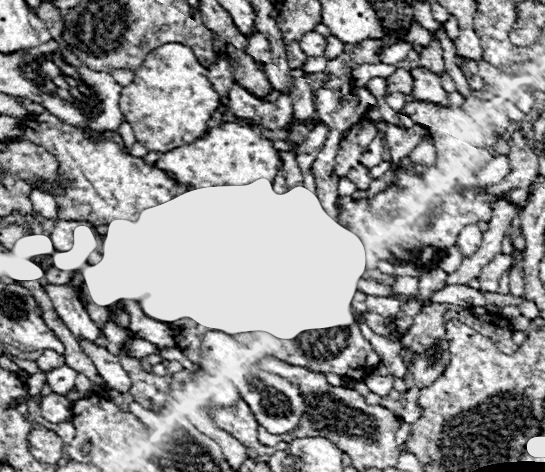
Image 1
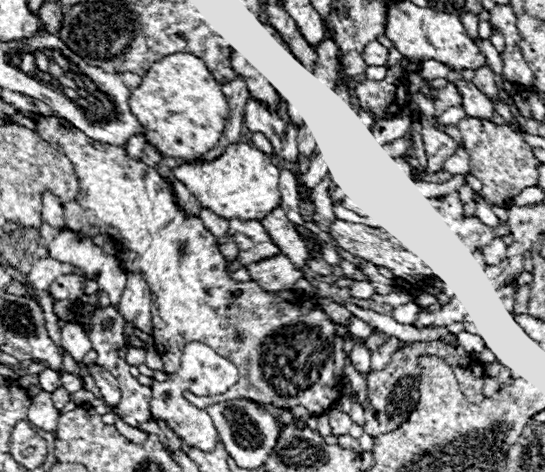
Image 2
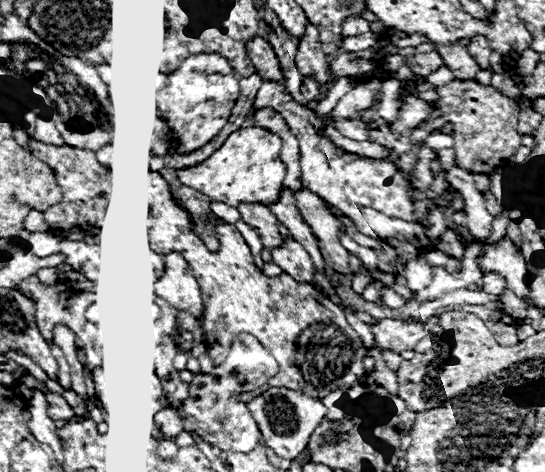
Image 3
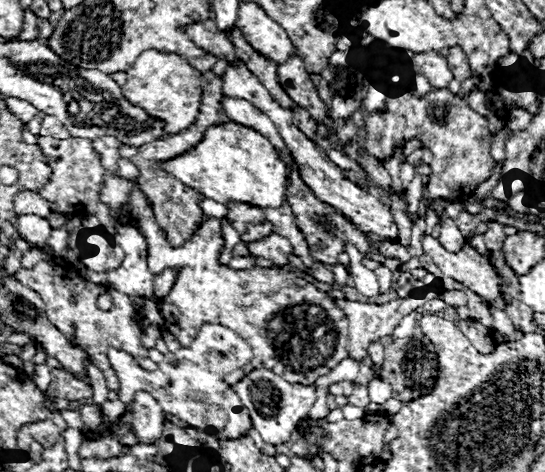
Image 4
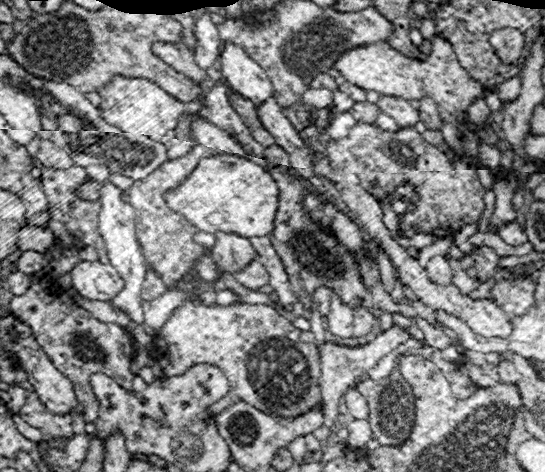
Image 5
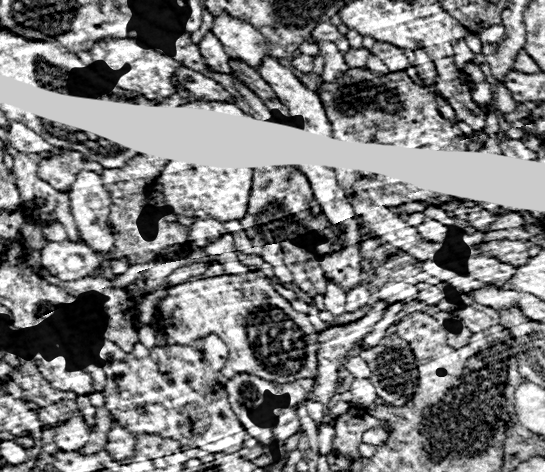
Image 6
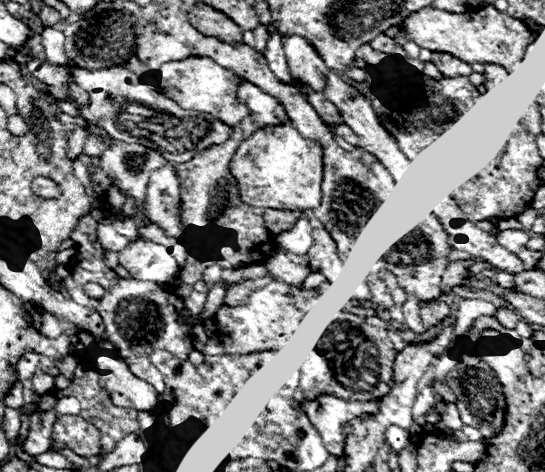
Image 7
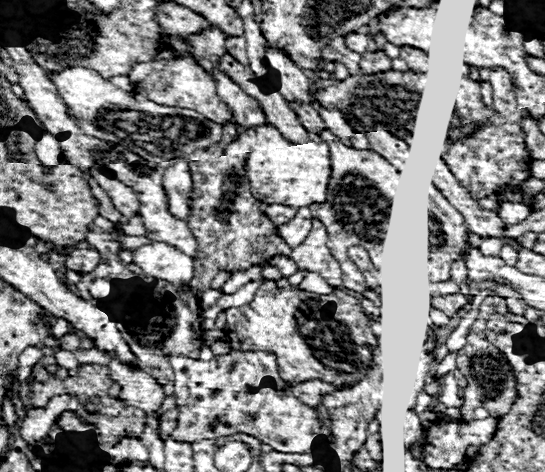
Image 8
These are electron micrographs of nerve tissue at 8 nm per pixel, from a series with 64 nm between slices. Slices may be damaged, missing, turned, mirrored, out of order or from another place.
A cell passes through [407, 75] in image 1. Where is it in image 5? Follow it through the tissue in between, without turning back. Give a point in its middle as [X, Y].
[363, 112]

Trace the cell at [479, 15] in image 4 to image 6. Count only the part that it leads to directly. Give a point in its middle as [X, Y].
[425, 24]

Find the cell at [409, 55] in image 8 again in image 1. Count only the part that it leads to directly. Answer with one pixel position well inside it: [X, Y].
[427, 86]

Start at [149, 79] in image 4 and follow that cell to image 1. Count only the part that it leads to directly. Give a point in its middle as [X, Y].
[170, 102]

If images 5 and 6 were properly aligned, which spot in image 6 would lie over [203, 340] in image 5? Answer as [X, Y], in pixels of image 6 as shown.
[201, 302]

